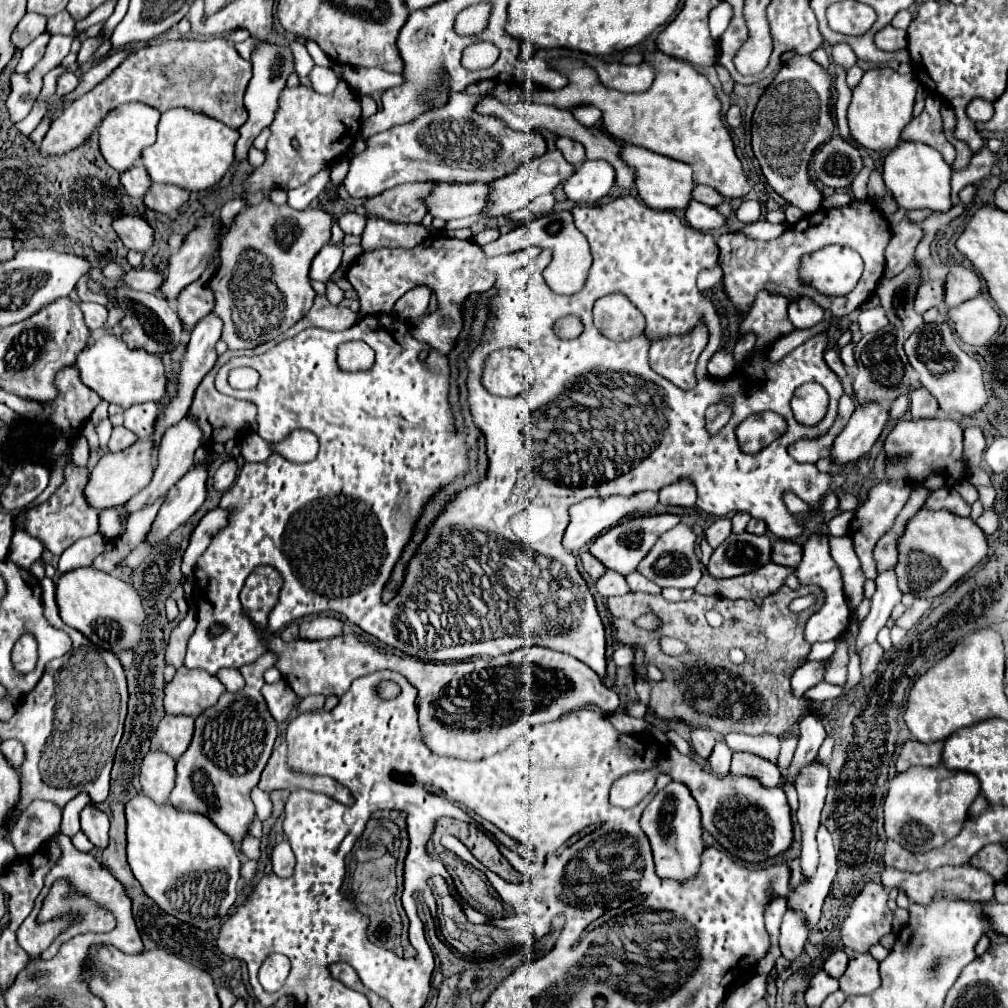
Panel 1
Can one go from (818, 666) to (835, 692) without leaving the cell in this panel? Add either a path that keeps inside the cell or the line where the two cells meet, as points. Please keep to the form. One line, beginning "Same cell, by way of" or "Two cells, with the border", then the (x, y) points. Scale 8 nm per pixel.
Two cells, with the border (804, 696), (804, 694), (809, 689), (811, 689), (811, 687), (815, 687), (815, 685), (818, 685), (819, 683), (826, 681)

